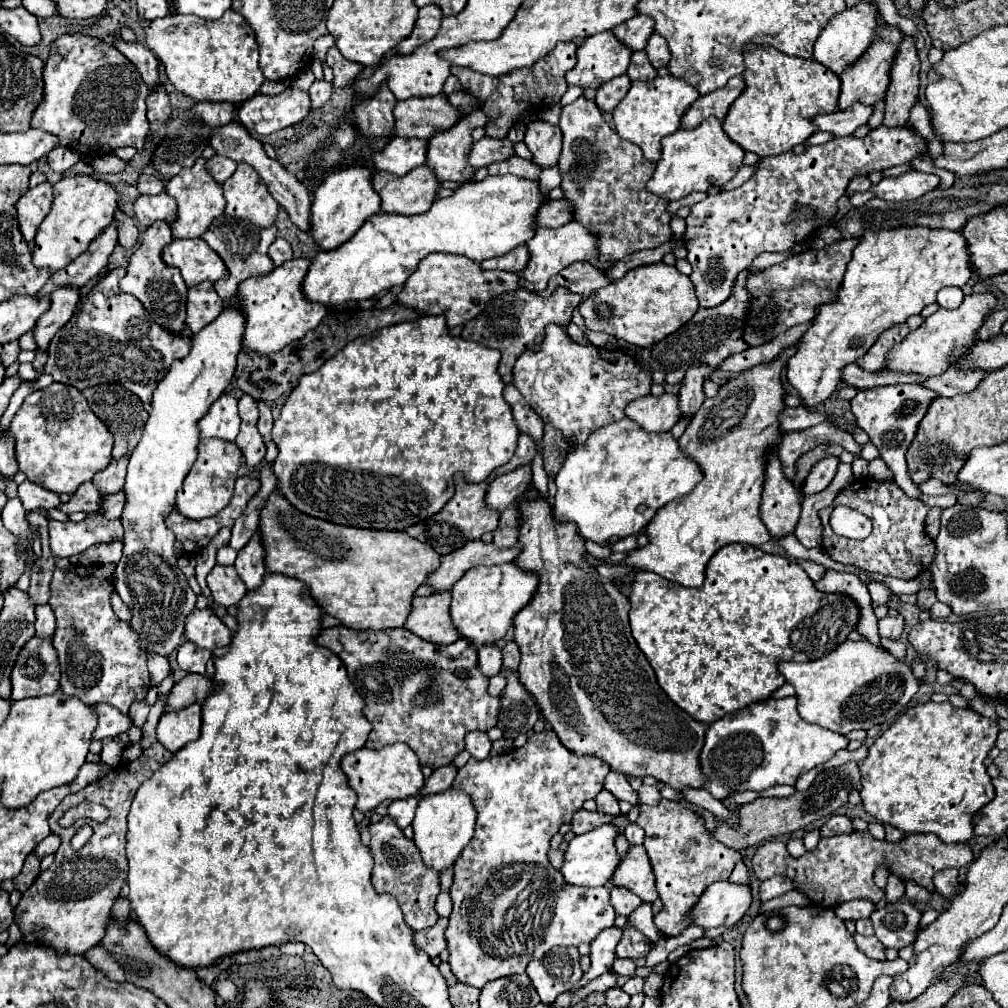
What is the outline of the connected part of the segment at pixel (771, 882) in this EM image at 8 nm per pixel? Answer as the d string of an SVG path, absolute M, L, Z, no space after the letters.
M772 876L772 878L768 878L768 880L764 880L760 884L760 900L766 902L770 898L782 896L784 892L788 892L792 888L794 888L794 884L792 884L790 878L786 878L786 876Z

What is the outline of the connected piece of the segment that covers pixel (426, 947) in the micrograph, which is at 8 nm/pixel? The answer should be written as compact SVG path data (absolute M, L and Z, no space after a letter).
M438 918L438 922L424 930L424 932L416 932L414 940L416 940L416 948L424 950L430 958L438 956L444 948L446 948L446 938L444 938L444 930L448 926L448 918Z

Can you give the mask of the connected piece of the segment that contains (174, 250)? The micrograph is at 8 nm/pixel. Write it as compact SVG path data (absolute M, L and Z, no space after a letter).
M200 238L192 240L172 240L162 254L164 264L174 266L182 272L186 286L192 288L204 280L216 282L228 276L228 270L220 256L208 248Z

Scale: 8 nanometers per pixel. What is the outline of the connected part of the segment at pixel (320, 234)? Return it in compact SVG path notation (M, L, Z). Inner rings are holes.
M346 166L332 172L314 192L312 202L312 238L322 250L334 250L346 240L350 240L368 216L380 210L380 196L372 188L372 170L368 166Z

